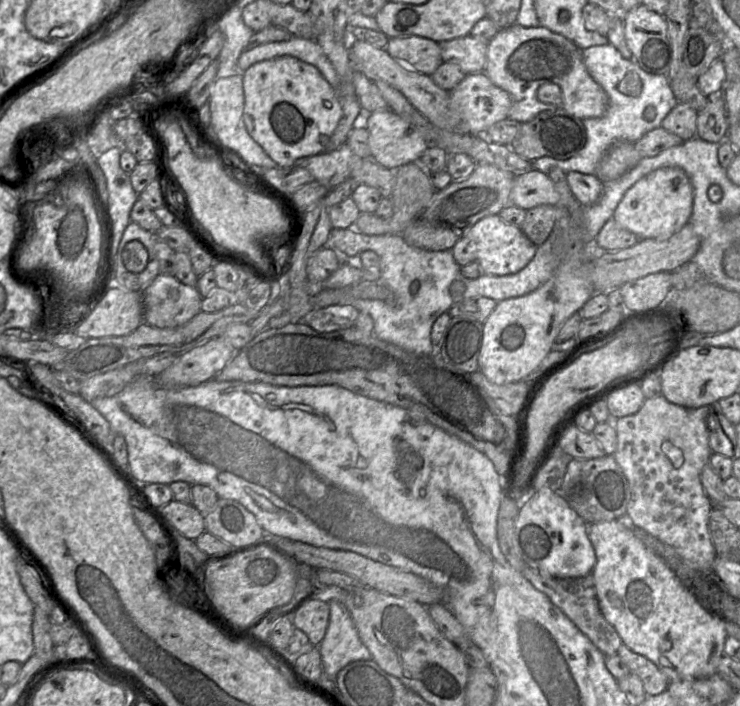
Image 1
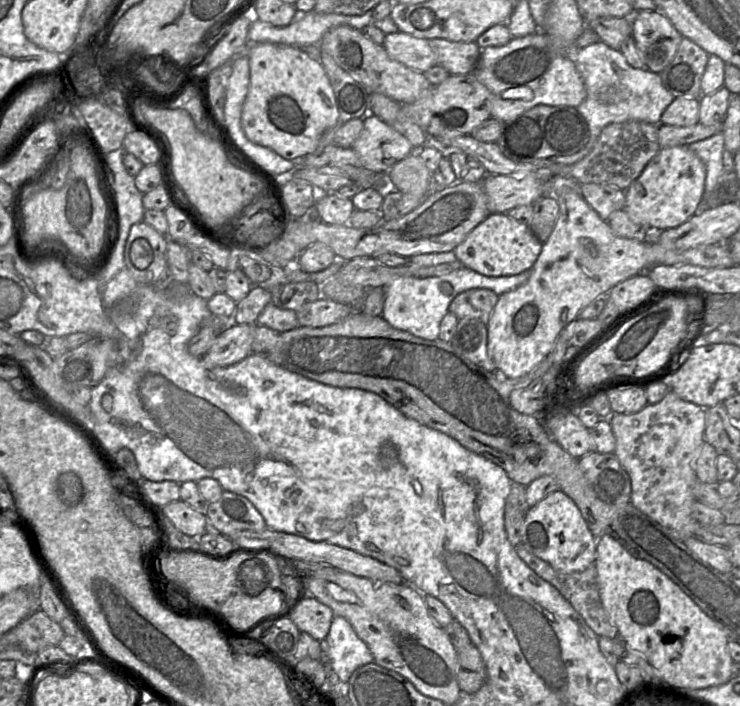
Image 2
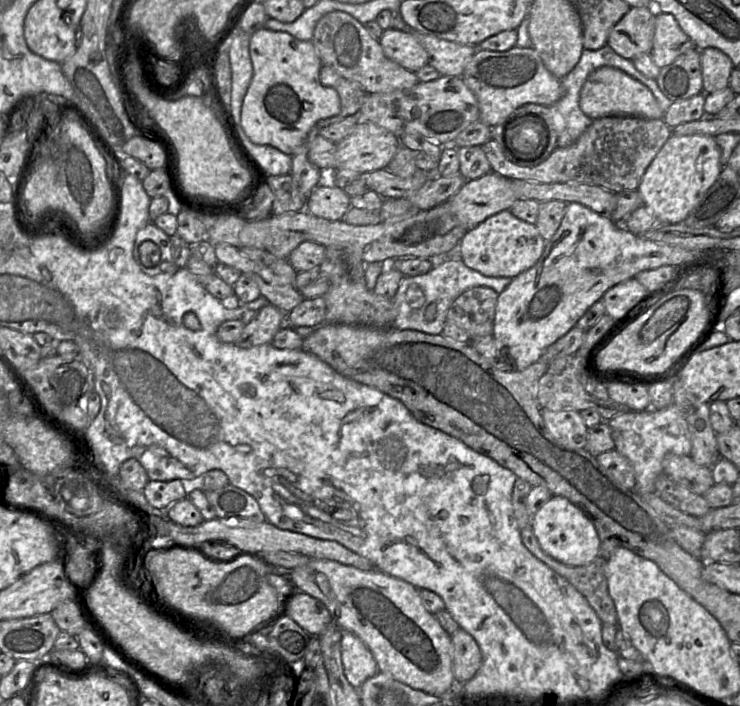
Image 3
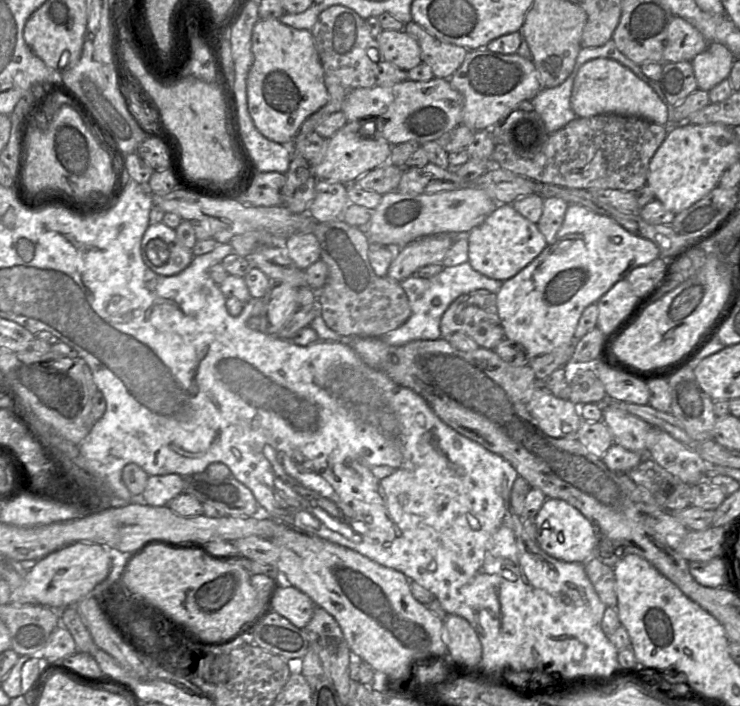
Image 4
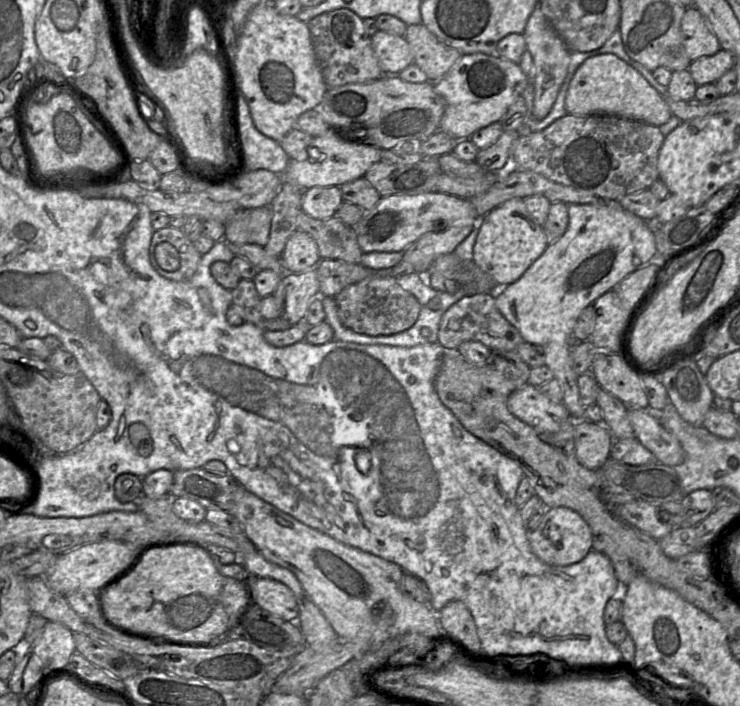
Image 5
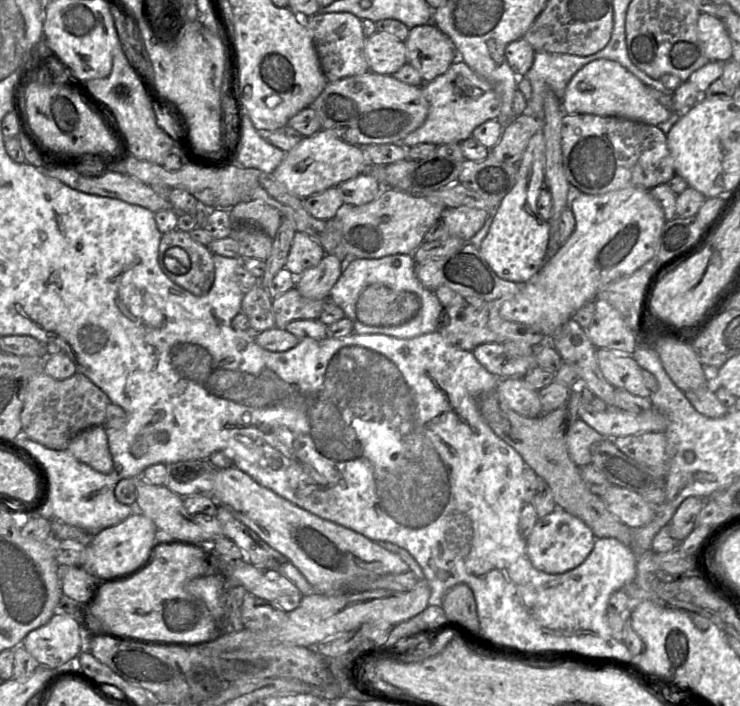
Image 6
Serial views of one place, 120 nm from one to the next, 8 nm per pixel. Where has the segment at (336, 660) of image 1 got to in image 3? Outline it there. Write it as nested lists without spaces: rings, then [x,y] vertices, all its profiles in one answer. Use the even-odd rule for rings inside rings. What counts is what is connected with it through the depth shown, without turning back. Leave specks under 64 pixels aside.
[[[342,630],[341,657],[347,680],[357,689],[379,672],[368,647],[353,633]]]

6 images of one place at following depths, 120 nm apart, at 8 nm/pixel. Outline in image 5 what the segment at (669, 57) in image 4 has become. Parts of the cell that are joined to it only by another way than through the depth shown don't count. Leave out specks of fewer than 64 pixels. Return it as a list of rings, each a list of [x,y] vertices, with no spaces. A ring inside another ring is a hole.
[[[695,7],[686,9],[681,22],[682,42],[691,61],[717,53],[721,47],[702,14]]]

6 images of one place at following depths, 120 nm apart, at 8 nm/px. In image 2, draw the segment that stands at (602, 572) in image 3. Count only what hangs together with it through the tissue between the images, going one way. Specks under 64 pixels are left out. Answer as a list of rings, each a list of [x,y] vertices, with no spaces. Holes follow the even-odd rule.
[[[519,543],[515,551],[520,559],[532,570],[537,576],[554,586],[560,594],[571,604],[571,606],[581,615],[586,624],[593,630],[598,637],[607,637],[614,639],[619,635],[618,629],[610,621],[603,604],[601,602],[598,575],[594,564],[590,565],[584,571],[574,573],[560,573],[550,564],[528,552],[524,546]]]

